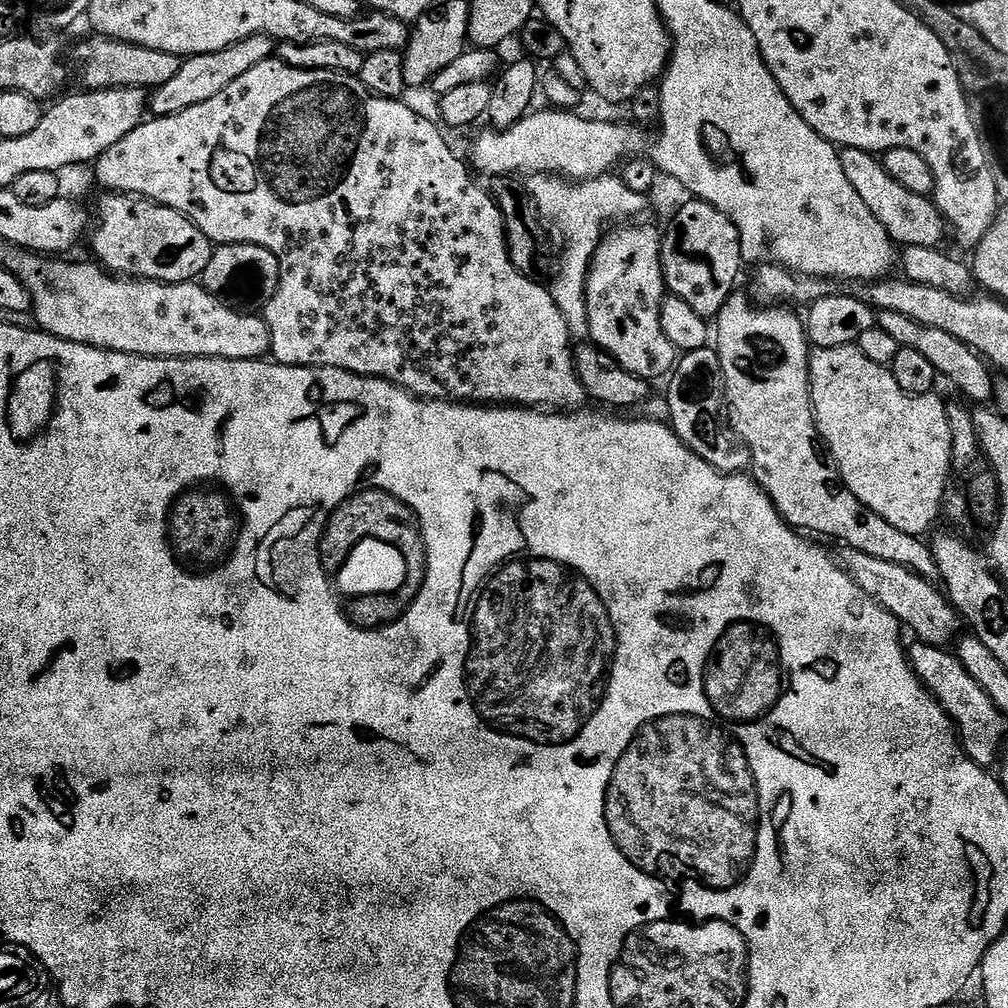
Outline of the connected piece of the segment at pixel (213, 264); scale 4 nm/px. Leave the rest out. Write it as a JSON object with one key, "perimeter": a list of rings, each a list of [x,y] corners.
{"perimeter":[[[253,244],[213,247],[202,277],[204,288],[237,310],[263,310],[280,291],[280,263],[270,250]]]}

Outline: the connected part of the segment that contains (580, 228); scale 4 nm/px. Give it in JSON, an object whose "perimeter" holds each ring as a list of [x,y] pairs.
{"perimeter":[[[532,174],[526,180],[526,192],[543,223],[556,231],[560,239],[560,273],[550,283],[554,306],[558,306],[566,326],[577,341],[590,337],[590,318],[586,306],[586,282],[594,254],[606,235],[607,226],[636,222],[648,208],[648,196],[634,194],[623,175],[609,174],[593,180],[575,181],[555,174]]]}

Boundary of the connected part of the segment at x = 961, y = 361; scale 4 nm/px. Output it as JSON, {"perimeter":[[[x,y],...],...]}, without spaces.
{"perimeter":[[[894,310],[877,311],[876,327],[886,330],[886,334],[890,334],[890,338],[894,338],[901,348],[918,350],[918,354],[924,355],[934,365],[936,373],[943,379],[945,376],[954,387],[961,388],[965,396],[973,400],[973,405],[984,406],[993,399],[993,369],[985,363],[979,352],[966,346],[966,342],[954,338],[954,334],[946,334],[946,330],[934,330],[934,326],[922,326],[922,322],[914,322],[914,318],[906,318],[906,314],[894,314]]]}

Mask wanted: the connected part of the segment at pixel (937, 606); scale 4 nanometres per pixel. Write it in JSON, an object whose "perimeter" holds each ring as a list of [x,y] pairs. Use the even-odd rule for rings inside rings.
{"perimeter":[[[849,544],[843,545],[839,550],[840,567],[850,578],[854,578],[858,586],[862,586],[862,590],[866,590],[866,594],[870,594],[870,598],[874,598],[874,602],[890,610],[890,614],[894,614],[894,618],[900,621],[907,631],[909,628],[916,635],[917,641],[948,646],[957,639],[961,631],[959,628],[962,628],[961,617],[947,595],[933,581],[914,574],[906,566],[898,566],[894,562],[882,562],[882,558],[870,558],[870,554],[862,554],[862,550],[854,550],[854,546]]]}

